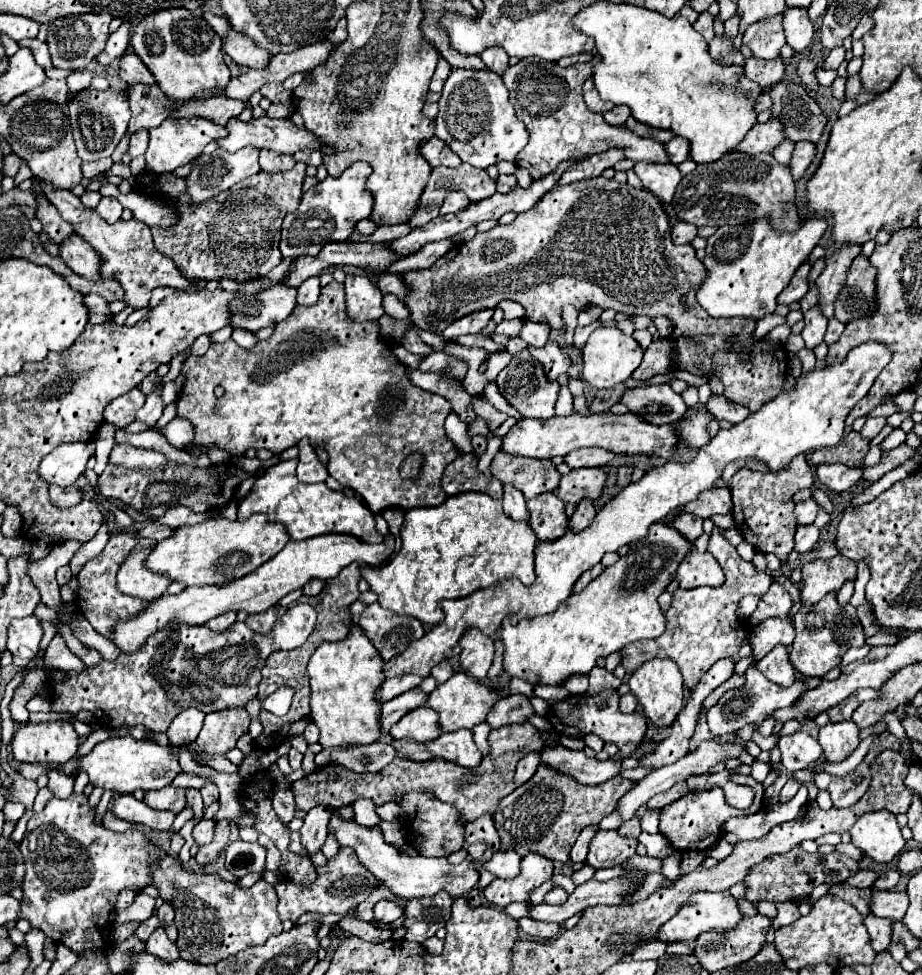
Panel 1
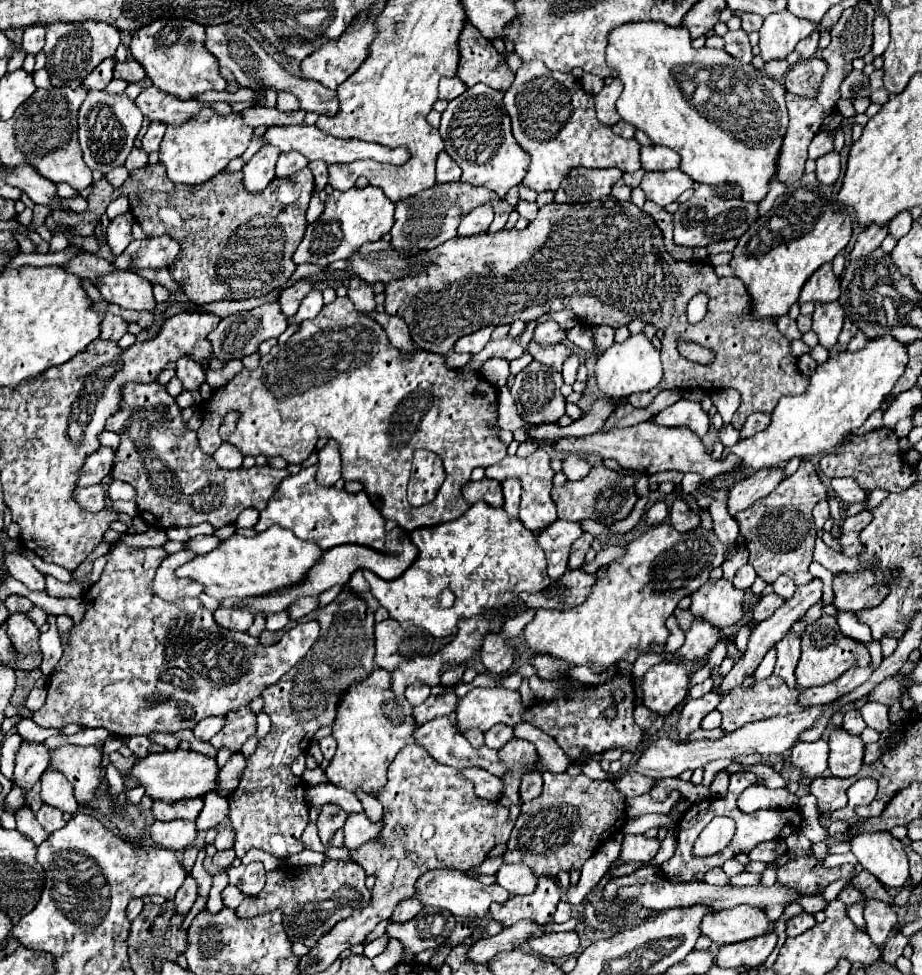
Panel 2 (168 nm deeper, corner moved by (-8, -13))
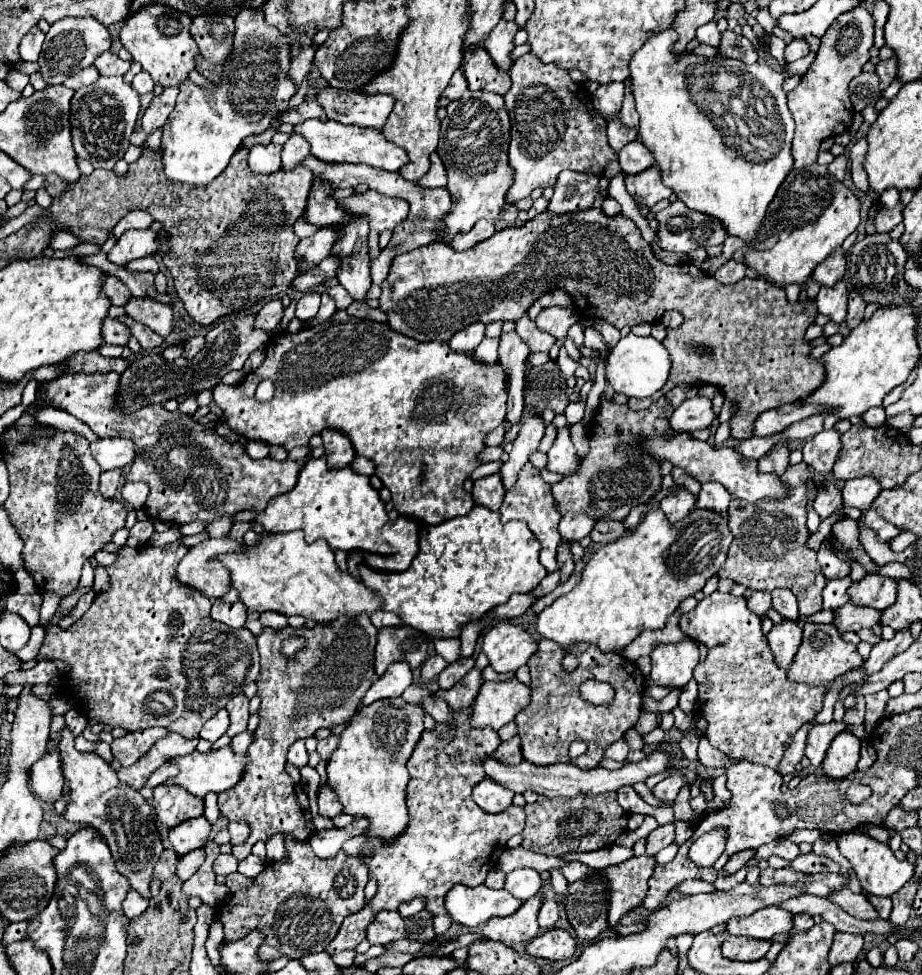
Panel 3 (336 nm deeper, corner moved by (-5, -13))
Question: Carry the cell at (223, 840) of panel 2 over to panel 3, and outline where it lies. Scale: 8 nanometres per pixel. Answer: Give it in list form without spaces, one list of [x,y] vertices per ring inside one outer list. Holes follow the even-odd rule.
[[[232,821],[230,825],[228,825],[228,831],[230,831],[230,835],[232,835],[232,845],[238,845],[238,843],[242,843],[248,835],[250,835],[250,827],[246,825],[246,823],[242,823],[242,821]]]

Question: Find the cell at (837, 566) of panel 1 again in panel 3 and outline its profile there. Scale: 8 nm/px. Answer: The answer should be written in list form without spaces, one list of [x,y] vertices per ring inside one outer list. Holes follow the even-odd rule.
[[[868,573],[860,583],[854,583],[848,593],[856,605],[868,605],[878,611],[884,611],[894,605],[898,595],[898,583],[890,577]]]

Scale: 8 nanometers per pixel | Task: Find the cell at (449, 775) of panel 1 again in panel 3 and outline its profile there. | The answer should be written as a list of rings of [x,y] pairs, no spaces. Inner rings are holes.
[[[512,737],[510,741],[504,741],[498,745],[498,749],[492,753],[492,757],[500,763],[508,763],[508,765],[516,765],[522,763],[522,751],[520,751],[520,739]]]

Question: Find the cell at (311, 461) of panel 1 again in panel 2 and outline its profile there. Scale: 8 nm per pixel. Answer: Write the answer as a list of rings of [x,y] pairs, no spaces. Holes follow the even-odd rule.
[[[329,441],[321,451],[317,451],[319,463],[317,463],[317,483],[321,487],[333,487],[335,481],[341,477],[341,457],[339,449],[333,441]]]

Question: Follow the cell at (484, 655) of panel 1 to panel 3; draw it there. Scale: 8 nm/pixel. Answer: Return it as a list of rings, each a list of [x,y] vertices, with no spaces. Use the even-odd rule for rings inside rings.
[[[500,621],[486,635],[482,651],[490,659],[490,667],[498,673],[516,671],[536,653],[538,641],[520,625]]]

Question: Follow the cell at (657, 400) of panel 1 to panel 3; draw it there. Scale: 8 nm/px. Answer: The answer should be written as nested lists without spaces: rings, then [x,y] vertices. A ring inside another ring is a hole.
[[[692,397],[688,401],[684,401],[670,417],[670,427],[674,431],[696,431],[696,429],[704,429],[710,427],[710,423],[716,419],[718,415],[712,409],[712,401],[708,397]]]

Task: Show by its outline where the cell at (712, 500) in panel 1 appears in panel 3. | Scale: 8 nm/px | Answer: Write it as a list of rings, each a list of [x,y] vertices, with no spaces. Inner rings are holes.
[[[782,443],[782,445],[776,445],[768,455],[764,455],[762,461],[758,461],[758,469],[762,473],[782,475],[788,467],[788,459],[790,459],[790,447],[788,443]]]

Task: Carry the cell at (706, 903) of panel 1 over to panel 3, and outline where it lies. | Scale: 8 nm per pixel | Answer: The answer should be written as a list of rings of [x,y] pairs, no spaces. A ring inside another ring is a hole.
[[[766,907],[744,919],[730,919],[728,935],[748,935],[756,939],[774,939],[792,931],[792,913],[782,907]]]

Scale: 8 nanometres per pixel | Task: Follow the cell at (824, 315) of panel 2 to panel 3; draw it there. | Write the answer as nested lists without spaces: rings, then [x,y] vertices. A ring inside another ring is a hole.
[[[840,281],[832,287],[820,287],[820,293],[816,297],[818,311],[828,315],[834,323],[842,323],[846,319],[846,313],[848,313],[846,301],[848,301],[846,281]]]

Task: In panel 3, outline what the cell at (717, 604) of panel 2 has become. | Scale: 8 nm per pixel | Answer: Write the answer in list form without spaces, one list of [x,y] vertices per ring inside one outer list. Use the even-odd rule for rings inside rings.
[[[714,591],[690,613],[682,615],[680,629],[690,639],[698,639],[698,643],[708,647],[704,663],[694,671],[698,681],[696,711],[708,721],[704,737],[732,759],[748,759],[776,769],[796,731],[822,709],[826,687],[788,681],[786,671],[774,661],[760,627],[760,617],[748,611],[744,597]]]

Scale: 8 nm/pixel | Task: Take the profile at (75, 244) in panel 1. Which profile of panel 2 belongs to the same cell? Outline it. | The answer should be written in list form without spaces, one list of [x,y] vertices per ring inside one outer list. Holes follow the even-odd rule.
[[[117,269],[107,275],[99,275],[95,281],[101,297],[107,303],[115,303],[121,309],[135,309],[135,311],[151,311],[155,313],[155,299],[153,299],[153,285],[139,277],[133,271]]]

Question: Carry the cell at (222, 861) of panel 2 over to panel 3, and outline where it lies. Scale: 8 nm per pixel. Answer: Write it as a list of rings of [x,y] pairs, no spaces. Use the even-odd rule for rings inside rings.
[[[220,853],[214,861],[214,873],[216,875],[230,875],[230,873],[236,871],[236,867],[238,867],[238,861],[232,855]]]

